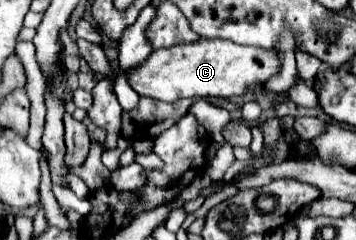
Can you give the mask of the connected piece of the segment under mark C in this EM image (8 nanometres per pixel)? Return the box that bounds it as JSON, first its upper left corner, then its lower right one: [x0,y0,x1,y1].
[128,39,282,101]

